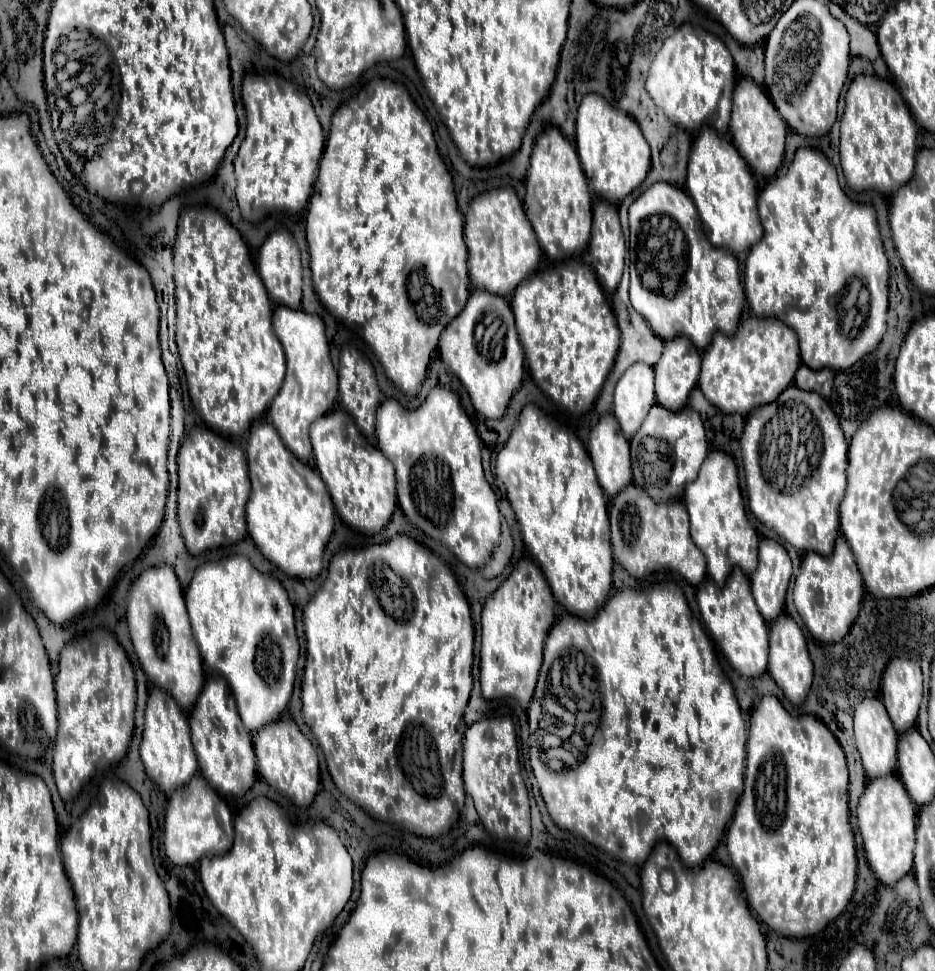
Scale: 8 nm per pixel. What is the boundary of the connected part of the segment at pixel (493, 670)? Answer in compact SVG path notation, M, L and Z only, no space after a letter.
M522 560L508 580L484 602L480 684L486 700L516 698L522 708L528 708L542 666L544 638L554 624L552 606L550 586L532 560Z

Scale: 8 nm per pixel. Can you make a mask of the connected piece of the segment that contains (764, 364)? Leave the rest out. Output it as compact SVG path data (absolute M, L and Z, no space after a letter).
M748 318L730 338L714 334L714 342L702 354L698 386L706 400L720 412L746 416L758 406L774 402L792 384L798 366L800 354L794 330L776 318Z

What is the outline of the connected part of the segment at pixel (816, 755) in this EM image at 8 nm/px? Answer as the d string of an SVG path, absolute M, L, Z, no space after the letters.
M764 696L750 716L744 794L728 826L726 850L740 874L750 910L786 938L822 932L854 894L856 854L848 812L846 758L832 732L814 716L790 716L776 696Z

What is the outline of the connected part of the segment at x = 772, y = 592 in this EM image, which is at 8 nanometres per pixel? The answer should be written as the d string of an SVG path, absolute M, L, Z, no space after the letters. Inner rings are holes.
M774 540L760 542L760 562L752 574L752 596L766 622L776 620L784 610L786 590L792 576L792 560L784 546Z

